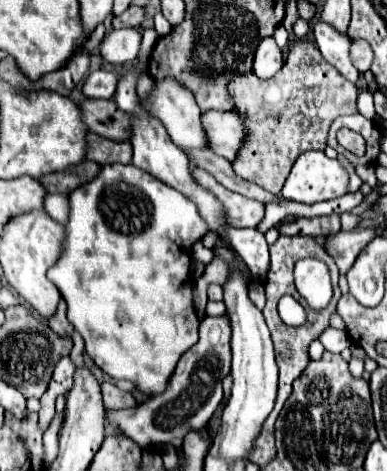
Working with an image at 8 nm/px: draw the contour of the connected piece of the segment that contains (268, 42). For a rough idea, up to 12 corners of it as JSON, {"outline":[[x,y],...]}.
{"outline":[[264,37],[254,53],[254,73],[272,77],[282,67],[282,51]]}

